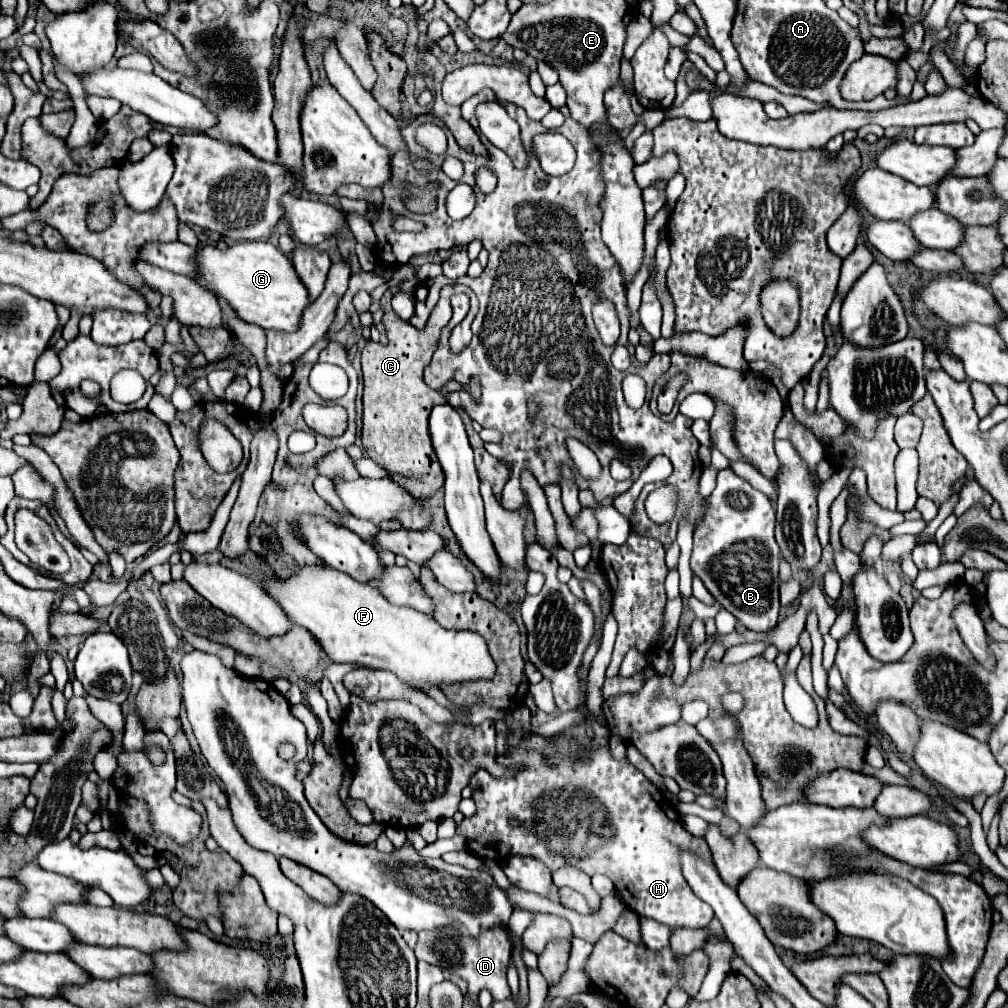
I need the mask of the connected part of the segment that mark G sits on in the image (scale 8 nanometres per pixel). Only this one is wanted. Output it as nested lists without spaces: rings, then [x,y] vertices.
[[[240,242],[230,246],[228,250],[218,250],[218,248],[204,248],[196,256],[198,260],[198,278],[202,286],[212,290],[222,302],[228,302],[236,314],[252,324],[262,326],[264,330],[282,330],[282,332],[292,332],[300,328],[302,322],[302,312],[310,306],[310,294],[308,288],[300,282],[292,260],[288,260],[274,244],[270,242]]]

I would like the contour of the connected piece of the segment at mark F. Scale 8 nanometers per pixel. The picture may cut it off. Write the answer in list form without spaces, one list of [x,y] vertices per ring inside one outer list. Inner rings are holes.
[[[304,566],[304,570],[296,570],[288,580],[270,574],[262,586],[286,608],[292,622],[304,626],[314,636],[332,662],[388,670],[396,674],[404,686],[414,690],[492,680],[496,674],[488,646],[478,634],[446,630],[432,616],[410,606],[396,606],[372,584],[356,582],[334,568]]]

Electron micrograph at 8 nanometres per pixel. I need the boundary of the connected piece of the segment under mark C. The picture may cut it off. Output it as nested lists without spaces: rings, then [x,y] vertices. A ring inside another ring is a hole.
[[[444,286],[440,300],[426,324],[426,330],[414,328],[410,322],[402,322],[396,312],[386,312],[382,324],[386,326],[388,344],[368,340],[362,350],[362,372],[364,372],[364,416],[362,416],[362,444],[368,456],[390,472],[392,480],[402,484],[414,498],[428,500],[438,488],[444,486],[444,474],[438,466],[438,458],[428,438],[428,416],[436,404],[448,402],[446,394],[460,390],[456,380],[444,384],[444,394],[424,384],[422,372],[430,364],[432,352],[436,350],[440,330],[452,316],[450,298],[458,294],[458,288]]]

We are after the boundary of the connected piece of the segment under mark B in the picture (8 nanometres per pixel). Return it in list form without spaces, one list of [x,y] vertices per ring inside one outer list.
[[[732,468],[720,470],[716,488],[708,496],[706,518],[694,532],[692,572],[740,624],[754,632],[766,632],[778,624],[780,614],[778,564],[780,548],[774,540],[774,508],[770,500],[736,476]]]

